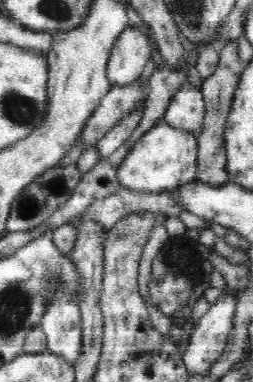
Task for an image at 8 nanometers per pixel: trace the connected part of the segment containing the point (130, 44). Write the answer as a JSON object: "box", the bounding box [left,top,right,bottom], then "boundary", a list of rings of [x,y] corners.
{"box":[106,25,151,87],"boundary":[[[130,25],[113,44],[106,70],[112,87],[124,87],[139,78],[151,58],[147,35],[141,27]]]}

